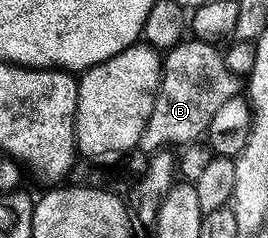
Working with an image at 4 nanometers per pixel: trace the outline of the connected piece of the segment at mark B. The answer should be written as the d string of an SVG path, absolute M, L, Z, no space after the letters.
M185 38L164 53L161 66L161 84L157 87L151 118L141 135L140 151L152 154L168 149L169 144L188 146L200 141L208 133L211 118L223 102L238 95L238 77L233 76L225 61L212 44L196 38Z

